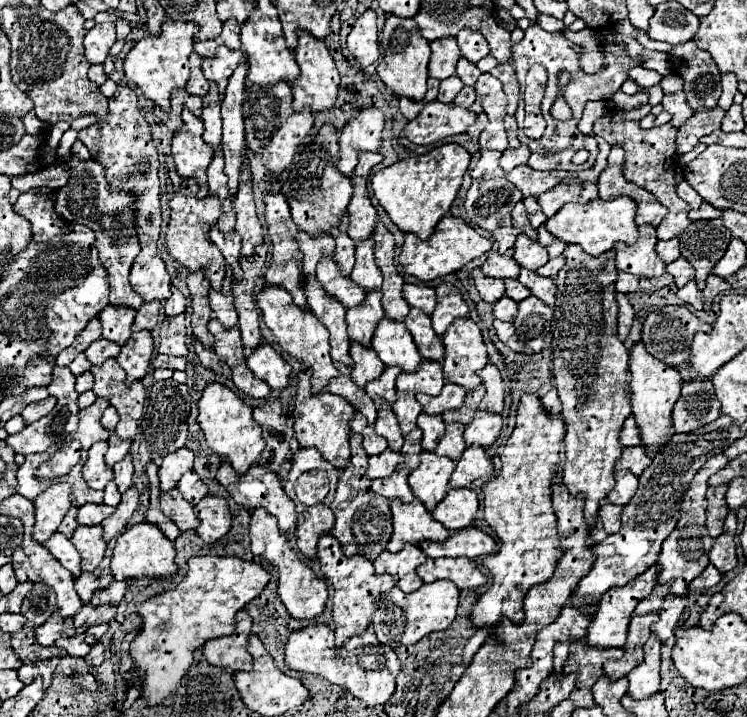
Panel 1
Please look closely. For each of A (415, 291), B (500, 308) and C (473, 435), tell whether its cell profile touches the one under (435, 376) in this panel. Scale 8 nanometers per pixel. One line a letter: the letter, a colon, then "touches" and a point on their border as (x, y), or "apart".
A: apart
B: apart
C: apart

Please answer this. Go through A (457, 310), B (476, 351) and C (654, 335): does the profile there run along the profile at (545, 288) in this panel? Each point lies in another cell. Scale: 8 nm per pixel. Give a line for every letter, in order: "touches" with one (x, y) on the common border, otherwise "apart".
A: apart
B: apart
C: apart

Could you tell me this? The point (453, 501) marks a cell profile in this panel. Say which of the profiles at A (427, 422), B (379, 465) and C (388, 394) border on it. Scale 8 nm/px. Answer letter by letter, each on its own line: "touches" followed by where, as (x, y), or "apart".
A: apart
B: apart
C: apart

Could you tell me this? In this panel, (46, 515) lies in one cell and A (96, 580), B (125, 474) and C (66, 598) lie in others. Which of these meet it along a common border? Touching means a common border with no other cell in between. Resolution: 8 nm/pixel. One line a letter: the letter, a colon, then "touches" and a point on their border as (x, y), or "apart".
A: apart
B: apart
C: touches (37, 541)

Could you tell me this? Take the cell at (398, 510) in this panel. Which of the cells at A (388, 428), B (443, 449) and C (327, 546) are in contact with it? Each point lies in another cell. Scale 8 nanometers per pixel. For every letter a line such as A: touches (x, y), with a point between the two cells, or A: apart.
A: apart
B: apart
C: apart

